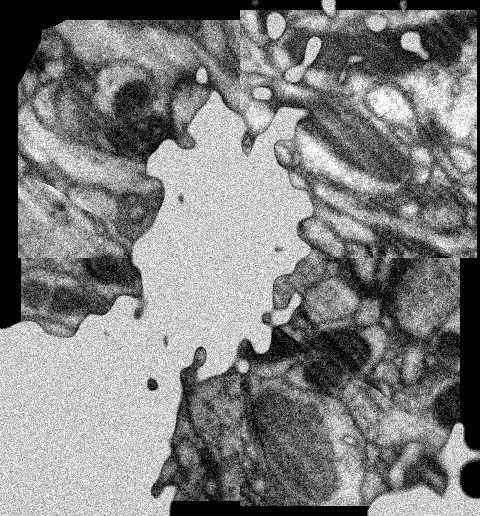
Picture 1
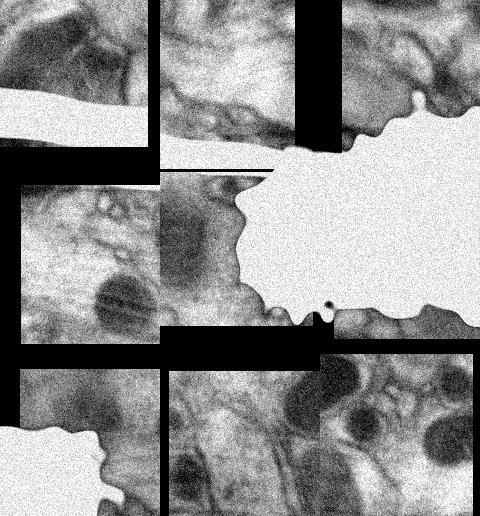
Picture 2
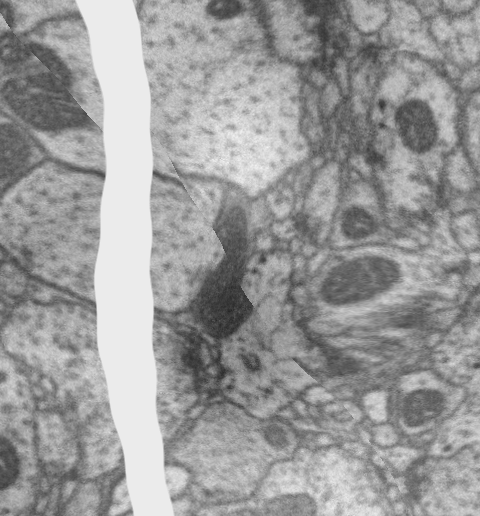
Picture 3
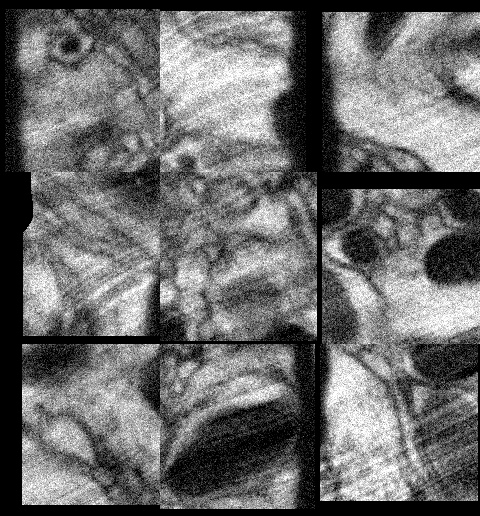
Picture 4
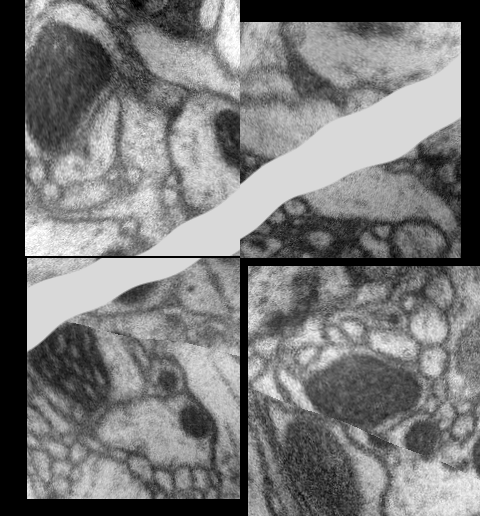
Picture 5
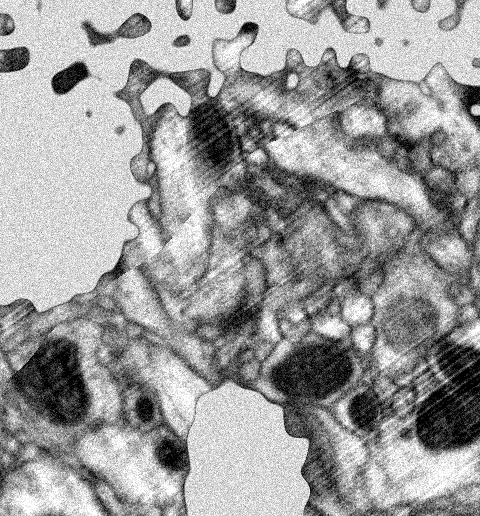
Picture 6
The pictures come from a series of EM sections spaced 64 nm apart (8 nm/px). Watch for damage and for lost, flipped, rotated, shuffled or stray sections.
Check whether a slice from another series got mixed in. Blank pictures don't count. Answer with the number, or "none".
3

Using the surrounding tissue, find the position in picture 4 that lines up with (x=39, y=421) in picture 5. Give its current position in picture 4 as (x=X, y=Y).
(x=73, y=210)

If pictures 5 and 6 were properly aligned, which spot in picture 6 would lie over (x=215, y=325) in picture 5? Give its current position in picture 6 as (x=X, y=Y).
(x=157, y=340)

